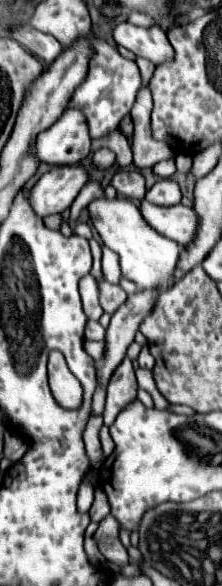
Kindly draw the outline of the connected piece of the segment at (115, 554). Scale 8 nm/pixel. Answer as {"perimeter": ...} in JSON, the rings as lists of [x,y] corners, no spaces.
{"perimeter":[[[108,514],[100,524],[98,530],[94,532],[94,540],[98,544],[98,550],[106,560],[128,560],[128,552],[122,546],[120,538],[120,524],[112,514]]]}

